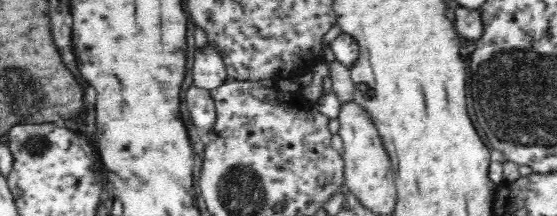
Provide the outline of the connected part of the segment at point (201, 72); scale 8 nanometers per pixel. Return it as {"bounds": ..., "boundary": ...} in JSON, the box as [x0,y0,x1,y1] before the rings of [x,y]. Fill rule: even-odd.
{"bounds":[192,46,229,92],"boundary":[[[210,46],[205,52],[196,52],[192,74],[195,87],[212,92],[229,79],[223,59]]]}

